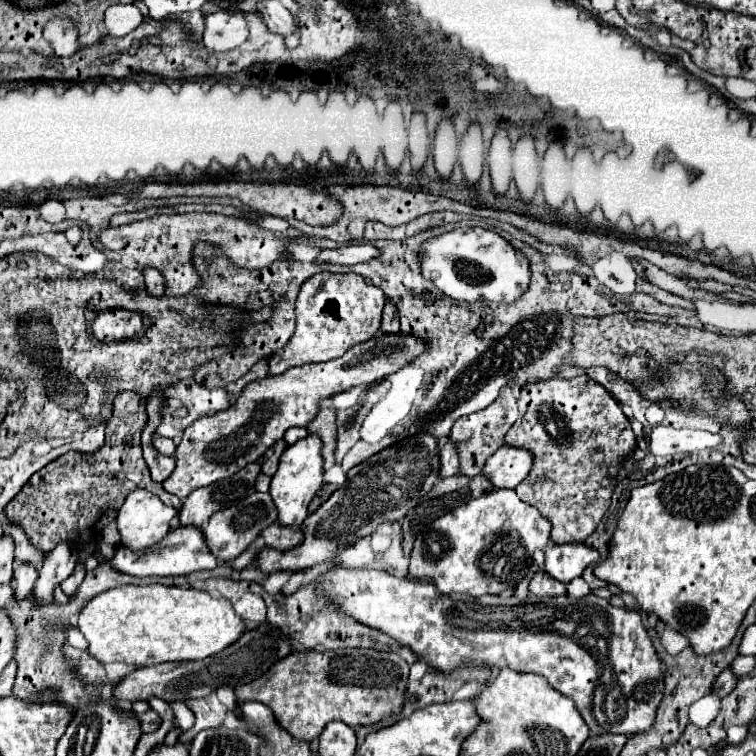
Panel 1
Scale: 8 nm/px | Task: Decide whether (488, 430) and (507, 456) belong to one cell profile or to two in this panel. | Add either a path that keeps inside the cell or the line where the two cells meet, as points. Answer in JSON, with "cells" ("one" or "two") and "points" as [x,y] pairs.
{"cells":"two","points":[[481,474],[482,469],[486,464],[486,461],[500,447],[503,447],[505,444]]}

